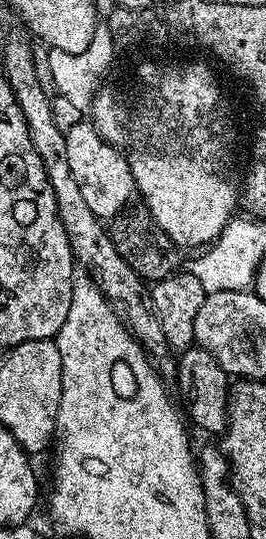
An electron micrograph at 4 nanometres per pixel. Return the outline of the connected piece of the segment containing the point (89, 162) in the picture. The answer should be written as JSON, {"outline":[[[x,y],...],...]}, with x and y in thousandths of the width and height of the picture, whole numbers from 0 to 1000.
{"outline":[[[320,228],[278,230],[267,237],[244,239],[256,263],[256,308],[271,314],[271,330],[286,330],[286,345],[301,345],[301,360],[316,360],[316,375],[331,375],[346,397],[361,397],[372,404],[425,404],[492,377],[489,369],[508,369],[511,351],[496,315],[481,308],[470,288],[417,271],[353,239],[350,228]]]}

